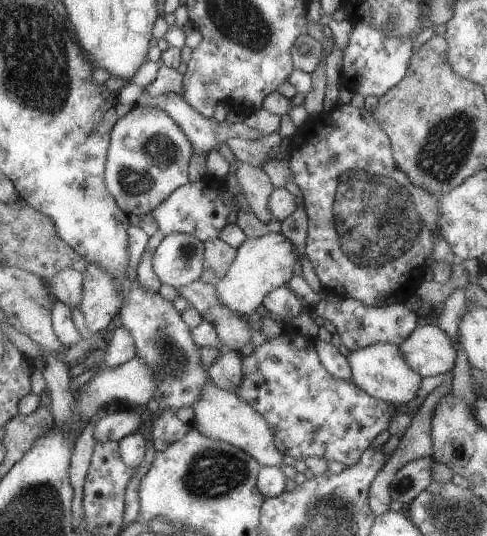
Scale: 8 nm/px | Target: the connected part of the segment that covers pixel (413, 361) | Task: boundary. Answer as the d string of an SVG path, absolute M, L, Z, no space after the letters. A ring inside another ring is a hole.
M435 320L422 321L399 347L407 364L422 377L453 371L457 349Z

